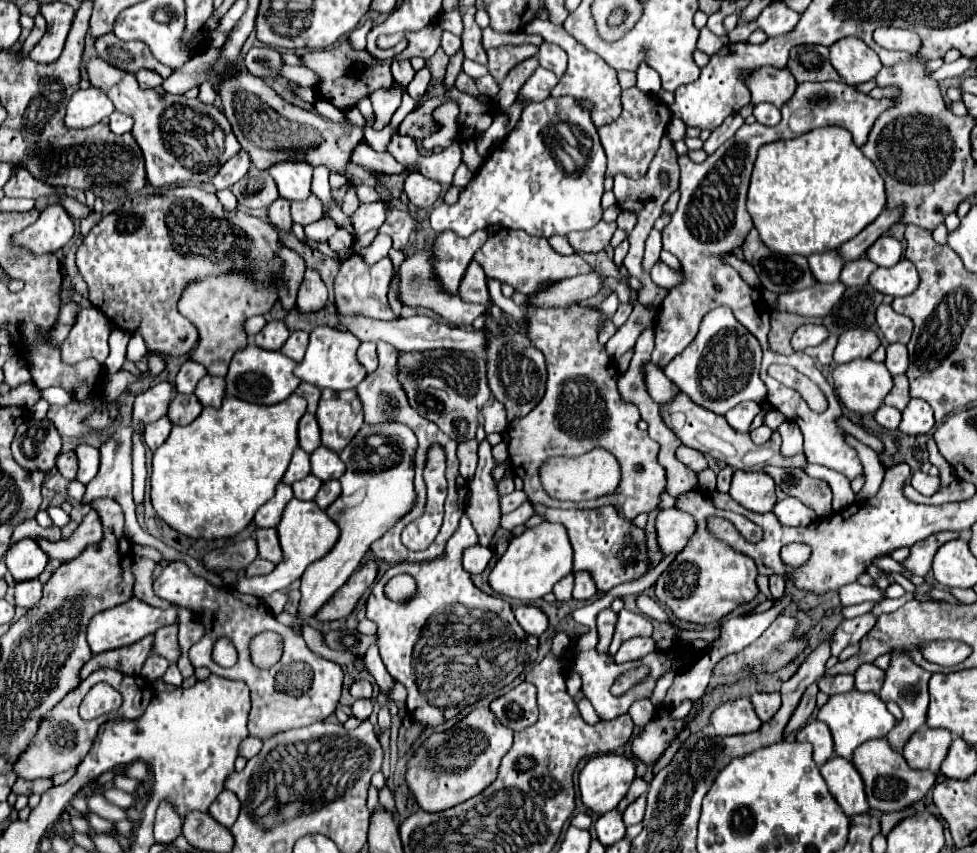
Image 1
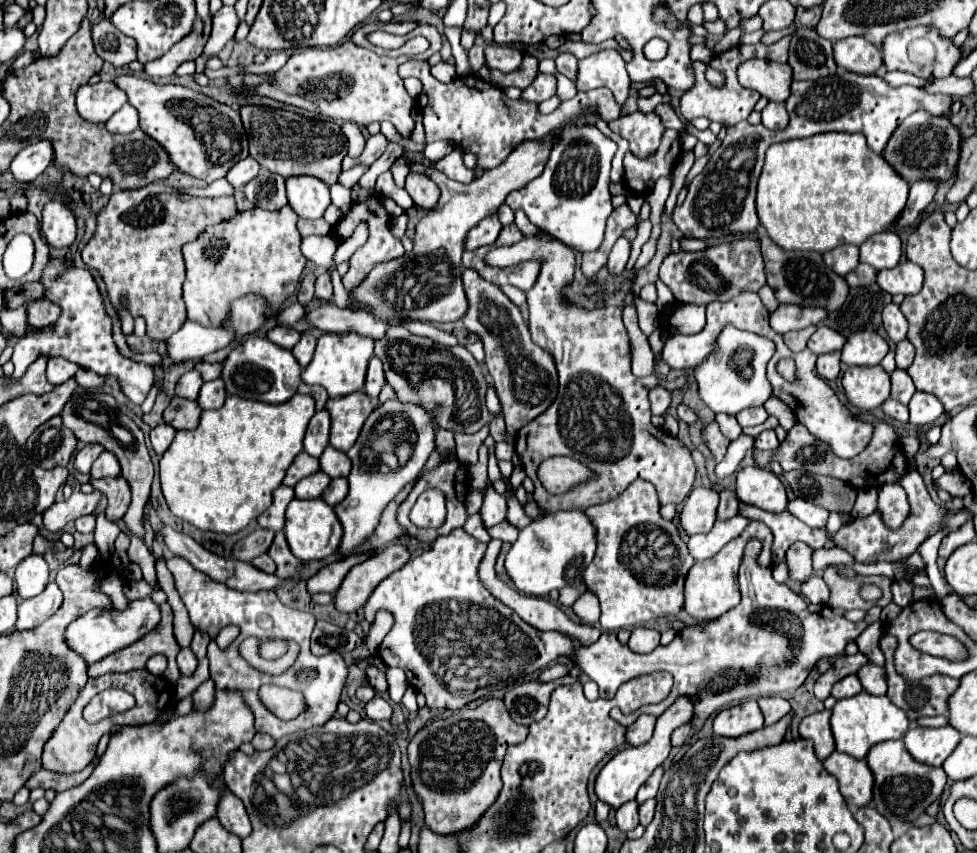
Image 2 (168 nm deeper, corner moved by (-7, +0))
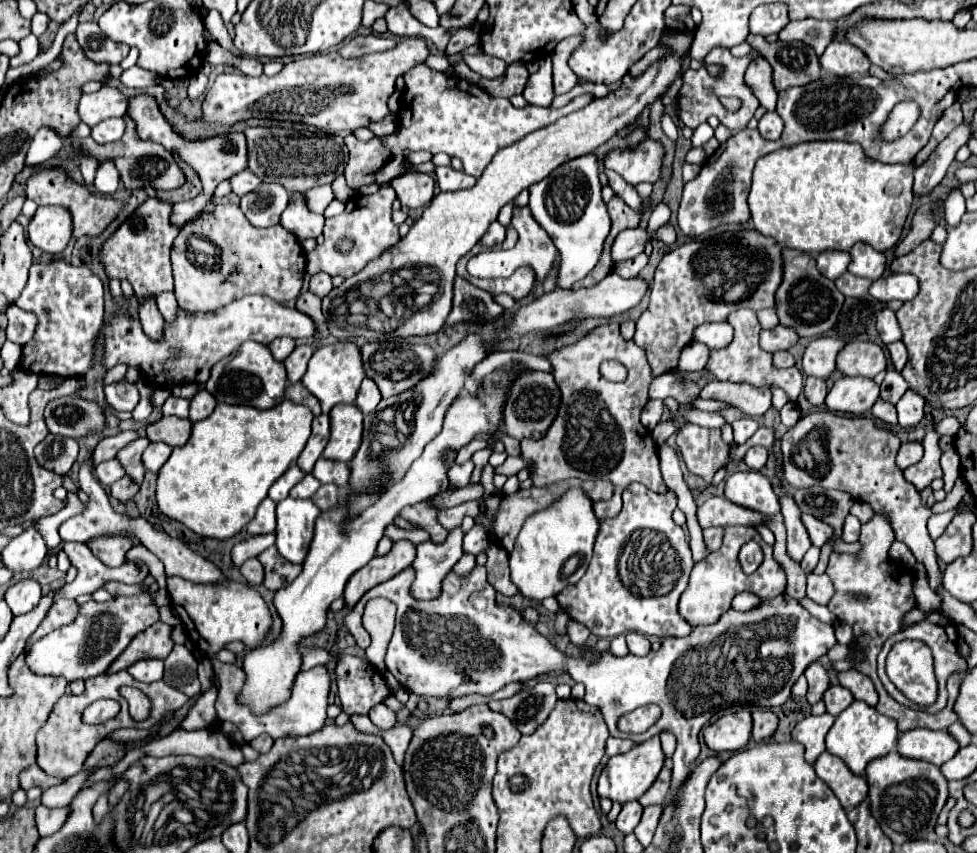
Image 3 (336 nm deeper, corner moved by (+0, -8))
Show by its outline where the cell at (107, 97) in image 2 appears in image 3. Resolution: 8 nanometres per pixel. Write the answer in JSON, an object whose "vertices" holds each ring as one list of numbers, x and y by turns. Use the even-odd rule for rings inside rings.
{"vertices":[[102,86,98,92,82,94,78,102,78,114,84,124,90,128,98,122,112,118,112,116,124,116,128,108,128,98,110,86]]}

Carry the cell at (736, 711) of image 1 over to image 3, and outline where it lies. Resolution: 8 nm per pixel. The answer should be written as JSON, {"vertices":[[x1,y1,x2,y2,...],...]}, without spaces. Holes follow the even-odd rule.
{"vertices":[[748,710,722,716,704,730,704,740,710,750,736,752,742,750,752,738,752,716]]}

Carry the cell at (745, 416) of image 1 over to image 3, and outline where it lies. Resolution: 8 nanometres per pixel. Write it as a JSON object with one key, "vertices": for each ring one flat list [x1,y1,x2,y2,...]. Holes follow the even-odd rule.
{"vertices":[[740,418,732,422,732,428,734,428,734,440,738,444,744,444,758,430,758,422,752,418]]}

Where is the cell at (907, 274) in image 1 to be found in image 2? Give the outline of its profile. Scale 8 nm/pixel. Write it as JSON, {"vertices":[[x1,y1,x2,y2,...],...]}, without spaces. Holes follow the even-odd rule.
{"vertices":[[901,262,895,268,881,270,877,284,889,294,917,294,923,286,923,270,913,262]]}

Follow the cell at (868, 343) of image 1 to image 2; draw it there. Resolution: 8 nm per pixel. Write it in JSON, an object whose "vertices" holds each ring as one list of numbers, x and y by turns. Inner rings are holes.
{"vertices":[[855,332,841,350,841,362,847,366,877,366,889,352,887,342,877,332]]}

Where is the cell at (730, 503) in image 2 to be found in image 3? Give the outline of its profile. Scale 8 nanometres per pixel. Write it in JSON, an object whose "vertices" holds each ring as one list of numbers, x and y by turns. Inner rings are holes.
{"vertices":[[716,526,716,528,706,528,704,530,704,540,706,540,706,546,710,550,718,550,722,546,722,534,724,534,724,528,722,526]]}

